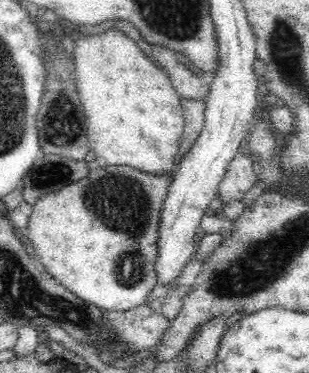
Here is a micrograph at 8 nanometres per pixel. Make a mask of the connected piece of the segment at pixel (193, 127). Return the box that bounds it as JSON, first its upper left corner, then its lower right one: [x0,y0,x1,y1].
[175,97,205,163]

